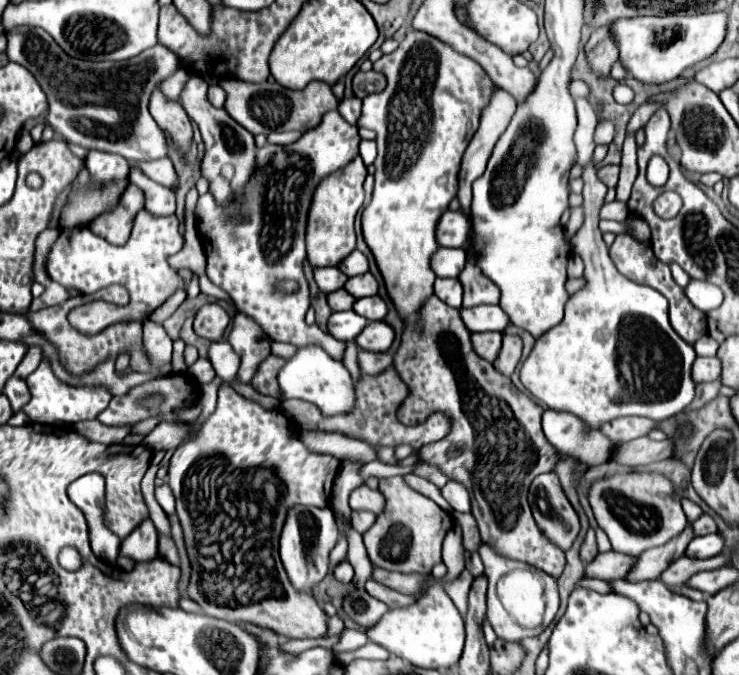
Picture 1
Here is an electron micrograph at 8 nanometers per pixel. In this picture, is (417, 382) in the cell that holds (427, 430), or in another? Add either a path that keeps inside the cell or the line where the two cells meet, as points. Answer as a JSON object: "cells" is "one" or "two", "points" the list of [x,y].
{"cells":"two","points":[[406,425],[416,426],[418,423],[422,423],[422,421],[425,421],[429,416],[432,416],[435,412],[444,413]]}

